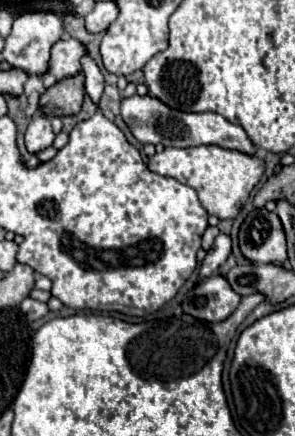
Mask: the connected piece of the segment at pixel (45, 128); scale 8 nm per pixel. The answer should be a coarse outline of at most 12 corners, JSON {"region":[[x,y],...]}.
{"region":[[38,114],[26,130],[26,148],[38,154],[52,146],[50,118]]}

